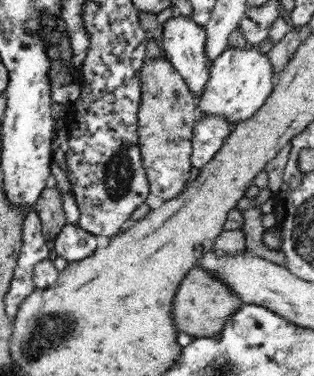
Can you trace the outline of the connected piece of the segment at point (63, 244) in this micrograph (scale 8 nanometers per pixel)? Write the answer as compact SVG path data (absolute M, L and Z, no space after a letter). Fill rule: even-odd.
M66 223L53 243L56 256L65 258L68 264L80 262L97 249L96 237L74 223Z

